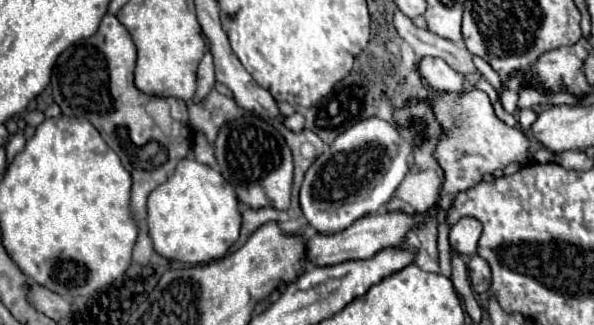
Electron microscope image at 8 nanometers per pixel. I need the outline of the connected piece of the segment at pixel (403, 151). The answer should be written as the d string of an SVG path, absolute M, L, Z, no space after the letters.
M370 117L340 133L334 143L310 165L300 187L300 209L318 233L330 235L344 231L356 219L386 205L404 175L408 173L408 155L420 143L420 129L398 129L382 119Z

